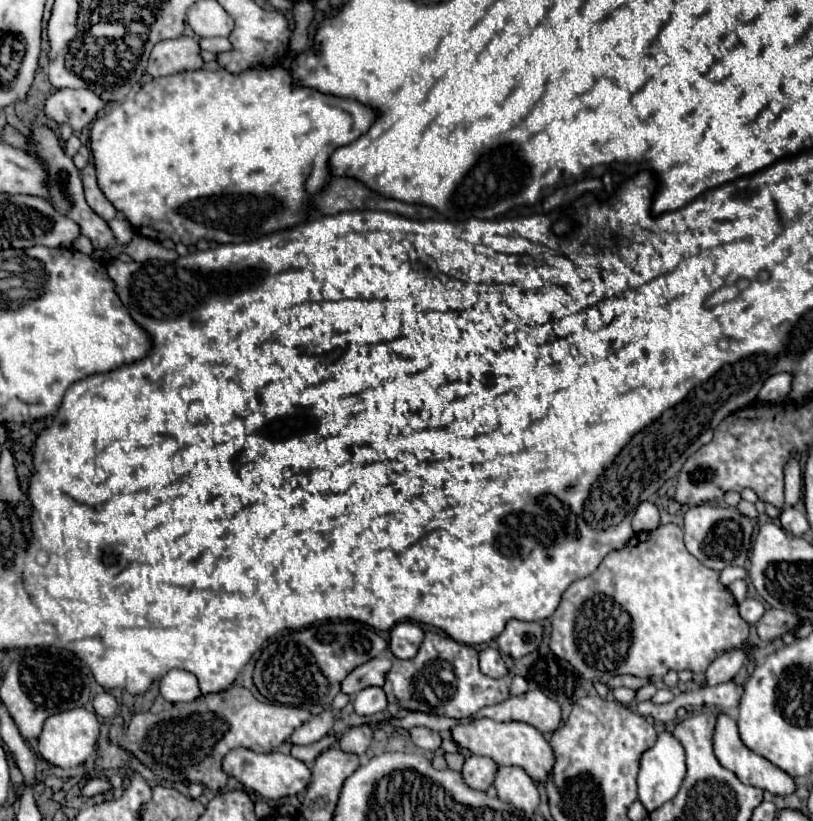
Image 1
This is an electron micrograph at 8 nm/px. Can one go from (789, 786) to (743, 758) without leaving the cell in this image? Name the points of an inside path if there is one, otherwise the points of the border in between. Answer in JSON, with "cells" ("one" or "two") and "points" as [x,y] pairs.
{"cells":"one","points":[[766,771]]}

